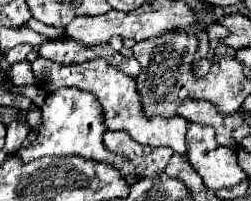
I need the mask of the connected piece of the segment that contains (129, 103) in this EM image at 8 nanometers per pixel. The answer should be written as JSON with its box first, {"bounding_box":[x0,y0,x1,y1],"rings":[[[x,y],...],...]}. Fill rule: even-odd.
{"bounding_box":[33,57,187,155],"rings":[[[37,57],[33,61],[33,75],[35,75],[35,83],[39,87],[43,87],[47,93],[55,91],[59,87],[81,87],[83,91],[93,93],[105,113],[105,125],[107,129],[113,131],[127,131],[137,143],[141,145],[151,145],[151,147],[171,147],[175,153],[185,155],[185,135],[187,135],[187,119],[181,117],[147,117],[143,111],[143,103],[141,103],[141,95],[137,93],[135,81],[125,75],[123,71],[111,67],[105,59],[97,57],[93,61],[81,63],[81,65],[61,65],[43,57]]]}

